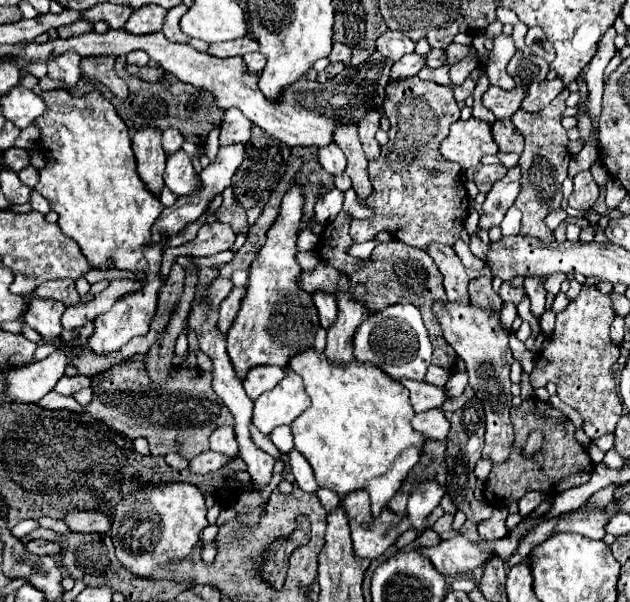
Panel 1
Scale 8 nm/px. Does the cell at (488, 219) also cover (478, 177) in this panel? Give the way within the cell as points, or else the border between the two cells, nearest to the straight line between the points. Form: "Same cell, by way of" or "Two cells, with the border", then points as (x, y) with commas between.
Two cells, with the border (485, 195), (491, 190), (497, 180), (505, 177), (508, 169)

